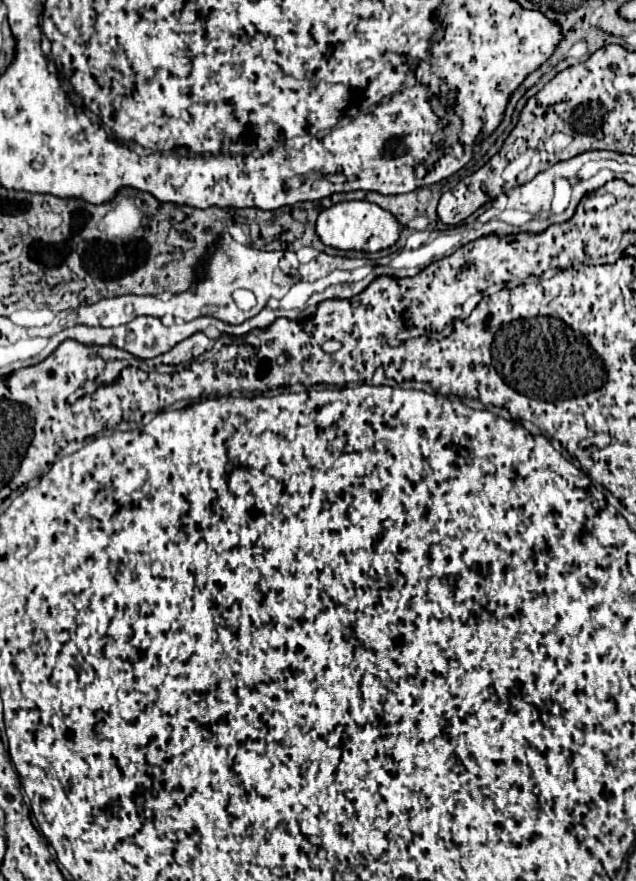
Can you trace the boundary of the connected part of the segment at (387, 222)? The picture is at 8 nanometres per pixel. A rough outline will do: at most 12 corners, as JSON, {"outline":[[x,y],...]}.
{"outline":[[378,204],[322,210],[318,236],[340,250],[378,252],[400,234]]}

